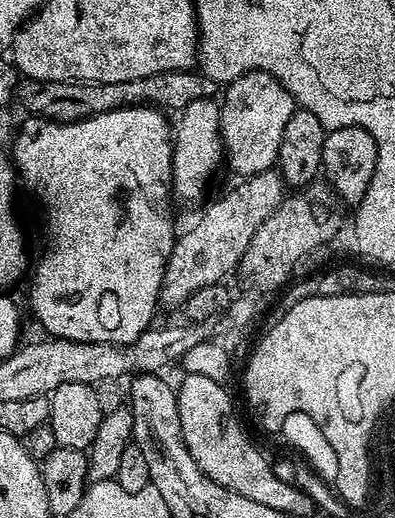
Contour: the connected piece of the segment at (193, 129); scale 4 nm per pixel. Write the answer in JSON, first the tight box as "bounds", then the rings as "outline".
{"bounds":[171,97,225,201],"outline":[[[202,97],[194,105],[186,105],[179,114],[179,125],[173,129],[173,150],[171,152],[171,180],[173,193],[183,201],[195,201],[207,189],[207,180],[215,168],[224,160],[225,148],[221,131],[215,127],[215,110],[209,107],[212,98]]]}

